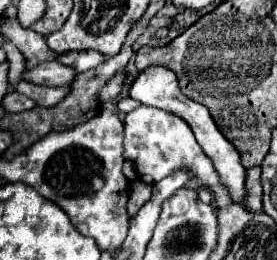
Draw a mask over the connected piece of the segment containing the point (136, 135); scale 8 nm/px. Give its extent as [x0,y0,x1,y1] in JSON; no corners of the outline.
[124,106,232,206]

